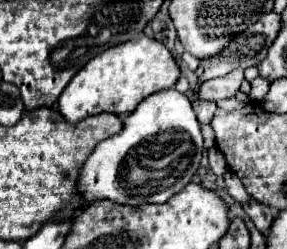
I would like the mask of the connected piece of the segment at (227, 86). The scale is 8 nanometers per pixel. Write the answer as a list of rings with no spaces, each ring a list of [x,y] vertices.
[[[234,69],[224,77],[216,77],[216,79],[208,79],[204,83],[200,83],[198,95],[200,95],[200,99],[206,99],[206,101],[228,99],[238,93],[242,81],[244,81],[244,69]]]

